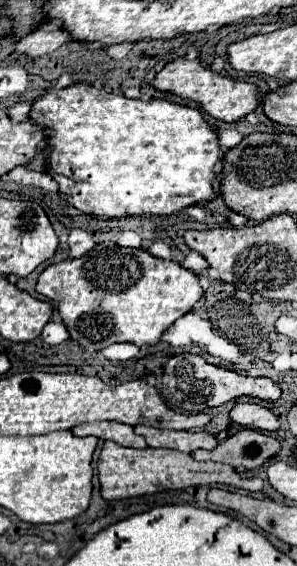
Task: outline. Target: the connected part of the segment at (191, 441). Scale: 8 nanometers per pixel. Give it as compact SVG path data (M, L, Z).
M136 426L136 434L146 438L150 448L172 448L180 452L194 452L198 448L212 450L216 448L216 438L208 432L184 432L184 430L158 430L148 426Z

